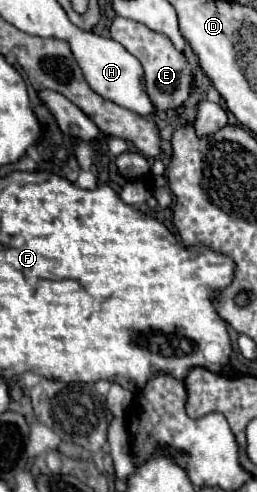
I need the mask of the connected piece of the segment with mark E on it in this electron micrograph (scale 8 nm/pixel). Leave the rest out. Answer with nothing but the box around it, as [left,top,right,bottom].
[110,17,192,111]

